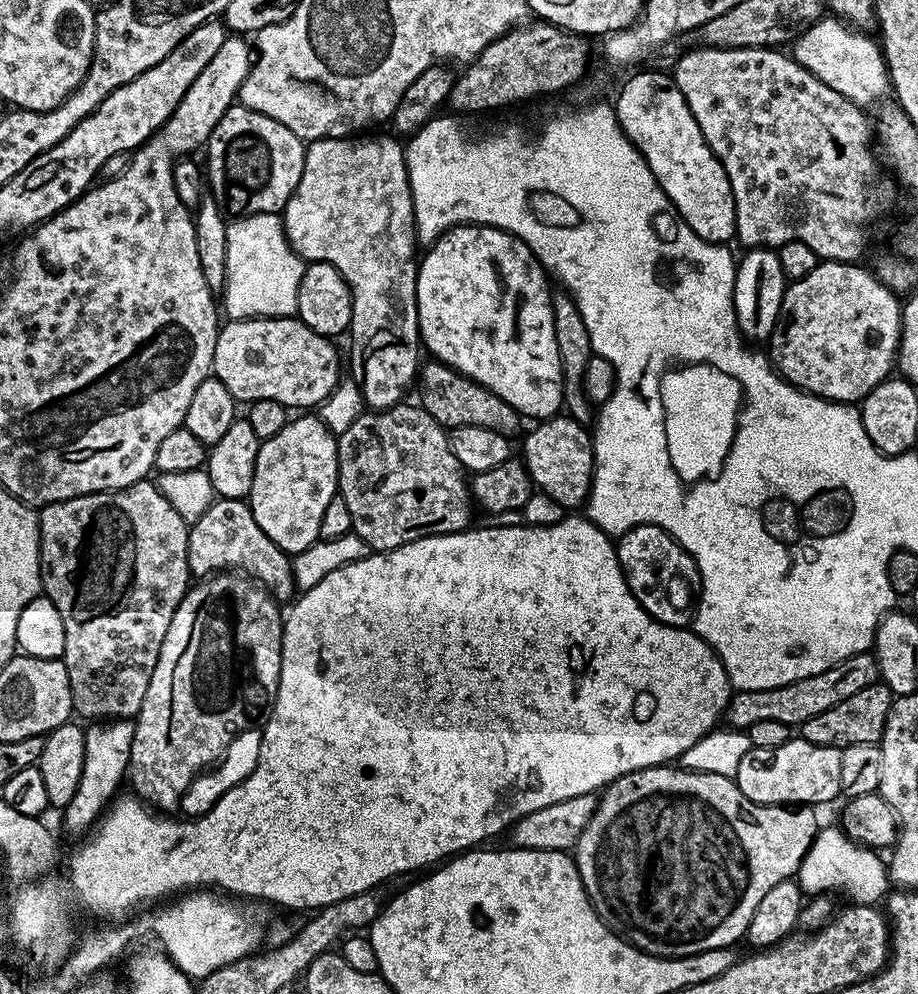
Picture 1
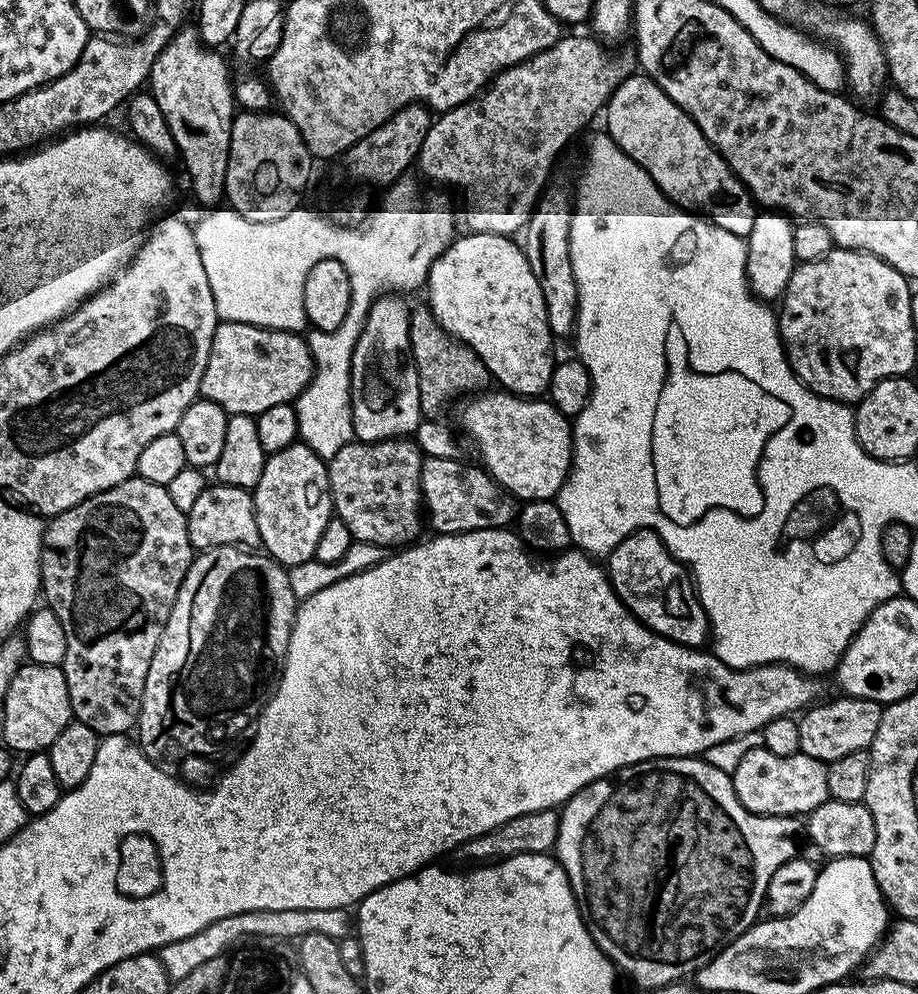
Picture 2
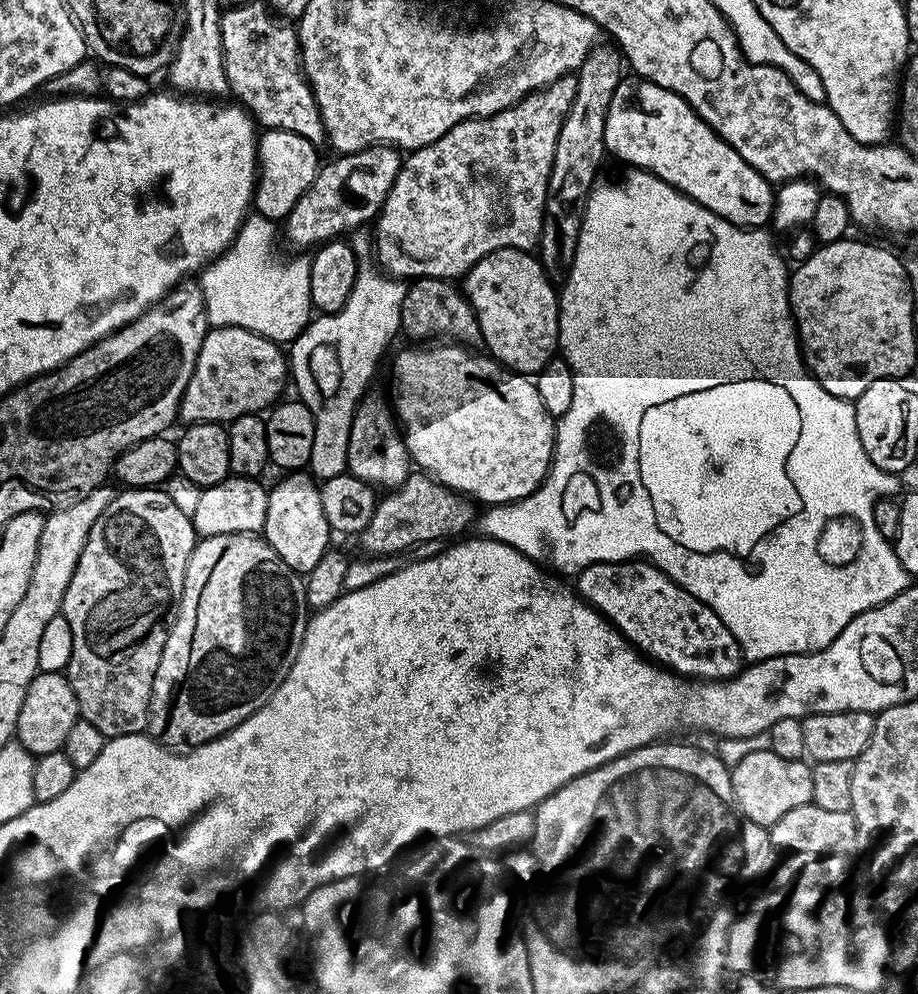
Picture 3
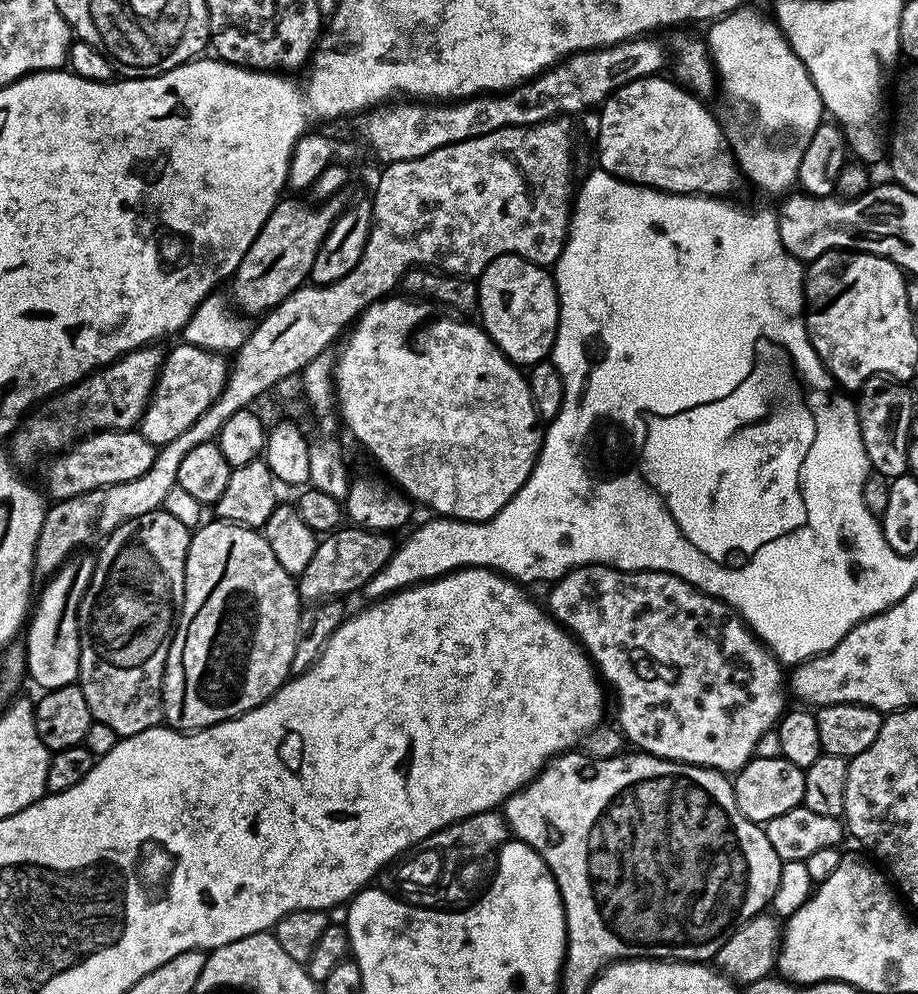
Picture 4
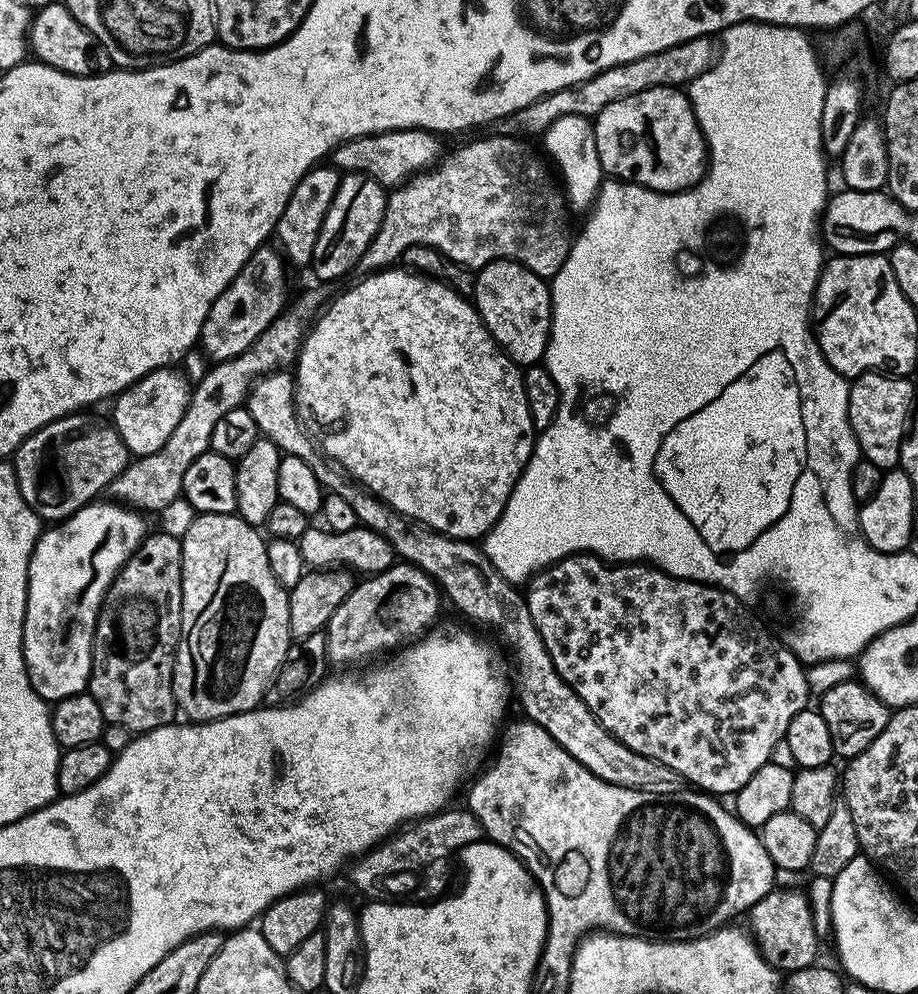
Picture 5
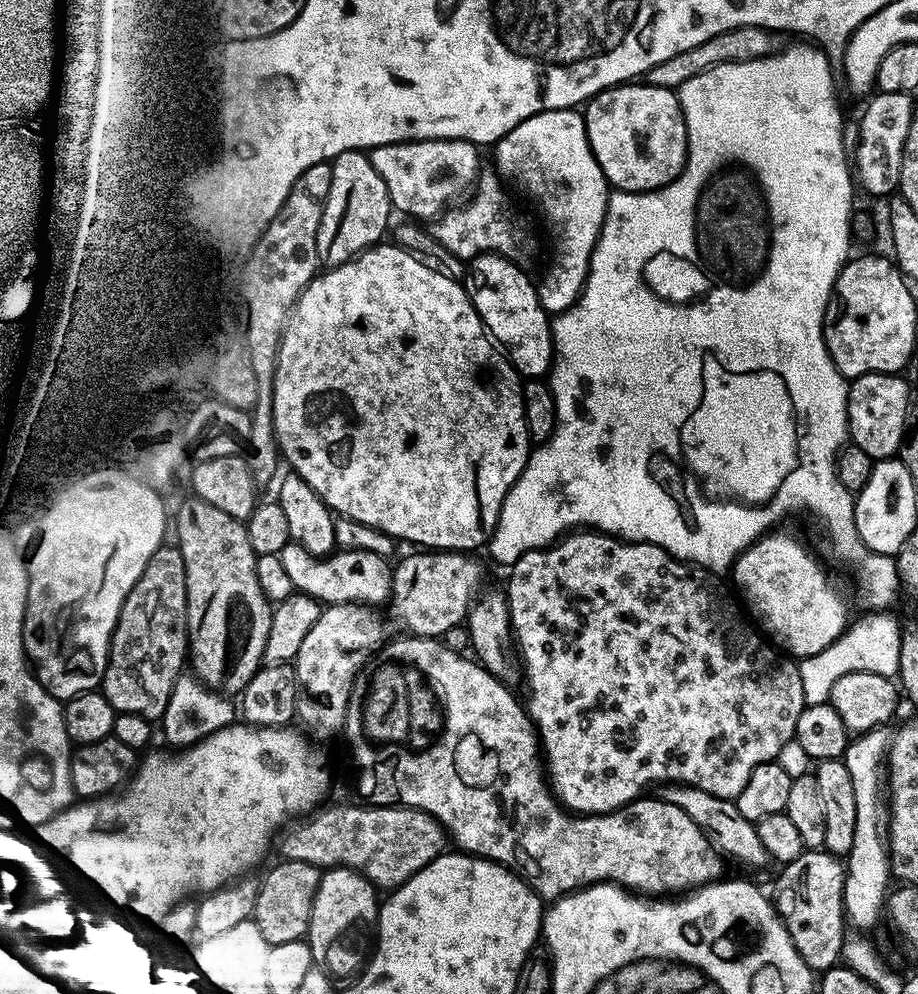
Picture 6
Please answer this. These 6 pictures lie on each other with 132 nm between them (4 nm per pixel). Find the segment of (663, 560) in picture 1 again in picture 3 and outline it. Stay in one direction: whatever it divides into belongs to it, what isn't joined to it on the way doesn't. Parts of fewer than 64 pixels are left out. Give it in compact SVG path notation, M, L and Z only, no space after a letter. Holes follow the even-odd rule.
M643 559L598 562L581 568L574 580L574 587L586 603L606 617L633 648L640 649L645 657L685 678L697 680L731 680L745 667L746 657L740 651L740 643L730 630L698 598L694 598L682 586L678 586L660 568Z

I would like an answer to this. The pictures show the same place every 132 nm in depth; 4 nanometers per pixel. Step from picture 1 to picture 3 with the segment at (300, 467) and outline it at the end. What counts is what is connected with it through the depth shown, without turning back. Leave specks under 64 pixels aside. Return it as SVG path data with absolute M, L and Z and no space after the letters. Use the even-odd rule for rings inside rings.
M292 470L276 485L268 488L266 502L266 522L262 533L274 551L298 574L306 574L314 570L318 558L329 551L328 536L330 529L326 522L326 514L322 514L322 498L320 484L307 471Z

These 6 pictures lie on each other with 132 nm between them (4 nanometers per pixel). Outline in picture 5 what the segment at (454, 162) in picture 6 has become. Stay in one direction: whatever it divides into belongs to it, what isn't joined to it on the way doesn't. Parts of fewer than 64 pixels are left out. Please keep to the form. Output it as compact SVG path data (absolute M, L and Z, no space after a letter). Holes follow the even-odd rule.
M422 128L376 132L373 136L359 136L333 148L330 160L341 173L361 172L373 176L385 190L391 190L400 187L418 173L436 167L442 156L440 140L437 133L425 132Z

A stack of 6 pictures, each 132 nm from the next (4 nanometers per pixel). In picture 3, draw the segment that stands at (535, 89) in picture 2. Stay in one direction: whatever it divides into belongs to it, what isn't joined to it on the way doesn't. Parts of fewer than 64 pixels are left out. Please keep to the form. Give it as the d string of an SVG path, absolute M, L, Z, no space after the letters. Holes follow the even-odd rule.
M575 75L563 76L552 84L541 88L539 92L530 93L526 98L522 98L517 104L506 110L496 112L493 116L475 116L473 120L458 122L458 126L446 130L446 134L442 134L442 138L438 138L438 142L430 142L430 146L422 146L409 151L403 157L398 170L398 178L394 178L394 186L390 186L390 194L381 206L379 216L374 221L374 229L376 228L374 252L380 255L381 266L379 265L379 267L393 278L419 278L421 276L460 278L467 274L483 256L489 256L492 252L503 248L535 249L540 242L540 231L544 221L544 203L550 182L550 166L554 166L554 146L558 146L558 130L570 110L570 102L574 102L575 89Z

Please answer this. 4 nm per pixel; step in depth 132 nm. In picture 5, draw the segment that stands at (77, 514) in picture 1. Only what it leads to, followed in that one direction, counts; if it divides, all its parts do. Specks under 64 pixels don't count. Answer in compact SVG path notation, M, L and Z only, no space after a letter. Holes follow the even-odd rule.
M159 530L145 535L133 556L116 573L96 619L96 640L92 643L92 677L87 693L98 702L105 724L126 726L133 734L158 730L177 719L178 709L172 693L176 648L180 645L182 622L182 578L180 577L181 541Z

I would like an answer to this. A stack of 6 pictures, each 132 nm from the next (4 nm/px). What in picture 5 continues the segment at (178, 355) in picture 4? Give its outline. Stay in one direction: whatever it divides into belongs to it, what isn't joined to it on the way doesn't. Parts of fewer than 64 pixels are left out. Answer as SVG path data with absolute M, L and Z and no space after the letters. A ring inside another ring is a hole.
M169 366L148 372L137 384L115 397L116 405L112 408L110 423L118 430L122 442L133 457L162 450L162 446L166 446L166 438L174 434L174 426L182 422L182 414L186 414L193 385L183 371L176 369L175 372L174 369L175 367Z

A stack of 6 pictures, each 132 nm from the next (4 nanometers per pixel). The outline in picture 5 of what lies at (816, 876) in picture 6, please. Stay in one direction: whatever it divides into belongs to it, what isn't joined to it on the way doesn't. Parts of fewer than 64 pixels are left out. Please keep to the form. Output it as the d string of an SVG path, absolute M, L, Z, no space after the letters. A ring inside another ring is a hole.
M773 887L771 892L749 908L746 921L748 920L750 935L756 941L764 961L777 972L787 974L811 968L817 963L816 951L820 948L820 940L816 937L816 920L812 917L811 902L796 888L780 887Z

